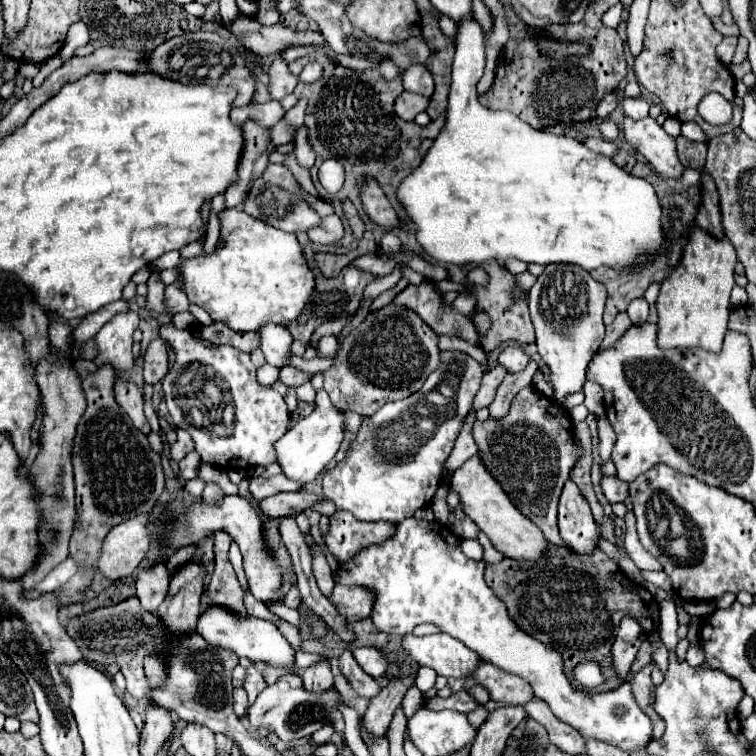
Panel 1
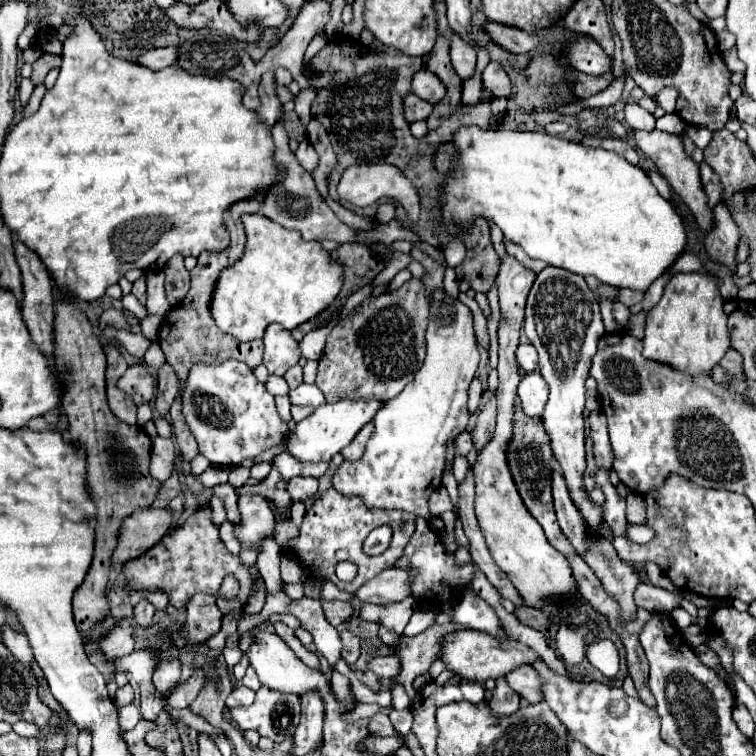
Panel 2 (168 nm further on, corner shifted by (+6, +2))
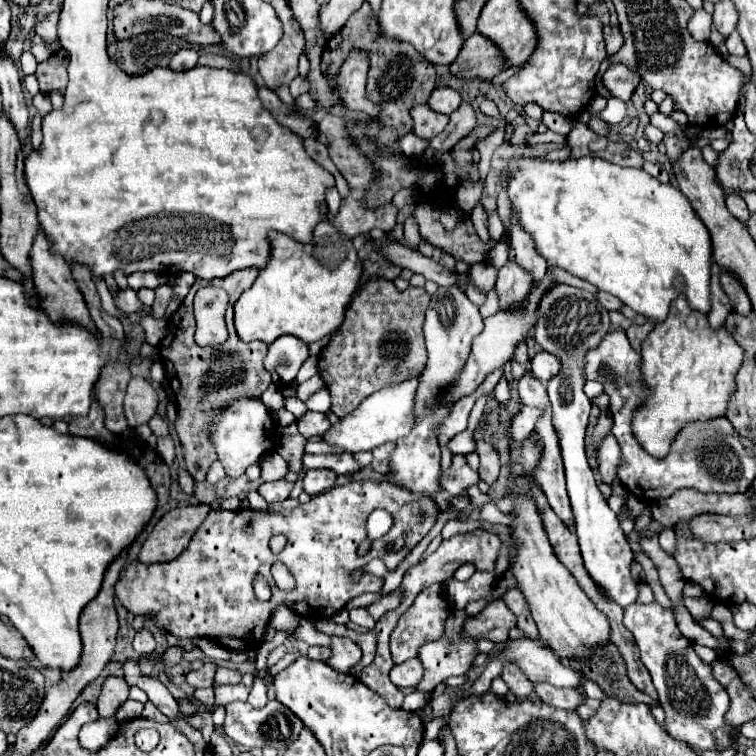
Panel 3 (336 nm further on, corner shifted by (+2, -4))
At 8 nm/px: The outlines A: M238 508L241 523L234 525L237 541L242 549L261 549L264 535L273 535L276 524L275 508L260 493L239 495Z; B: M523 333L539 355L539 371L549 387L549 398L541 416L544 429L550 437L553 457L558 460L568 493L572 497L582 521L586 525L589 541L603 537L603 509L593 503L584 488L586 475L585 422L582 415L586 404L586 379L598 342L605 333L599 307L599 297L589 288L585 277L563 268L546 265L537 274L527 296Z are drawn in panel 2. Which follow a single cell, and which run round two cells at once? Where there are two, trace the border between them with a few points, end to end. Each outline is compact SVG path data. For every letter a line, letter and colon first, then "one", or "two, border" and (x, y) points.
A: one
B: one

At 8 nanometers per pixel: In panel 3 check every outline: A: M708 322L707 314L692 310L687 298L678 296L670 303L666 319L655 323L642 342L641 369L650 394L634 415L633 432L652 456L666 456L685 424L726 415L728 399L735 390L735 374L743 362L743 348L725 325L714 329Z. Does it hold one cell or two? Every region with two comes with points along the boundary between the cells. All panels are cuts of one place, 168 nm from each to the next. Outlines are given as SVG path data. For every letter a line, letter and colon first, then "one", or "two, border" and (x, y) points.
A: one

